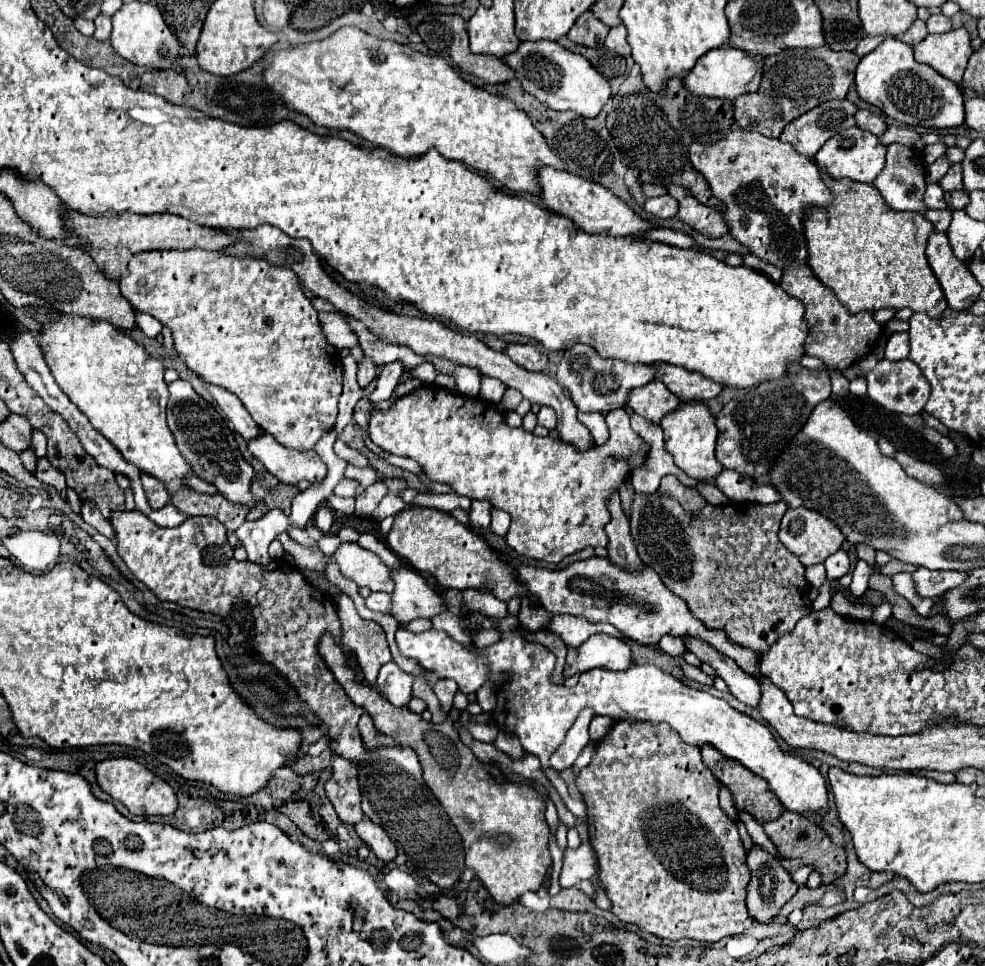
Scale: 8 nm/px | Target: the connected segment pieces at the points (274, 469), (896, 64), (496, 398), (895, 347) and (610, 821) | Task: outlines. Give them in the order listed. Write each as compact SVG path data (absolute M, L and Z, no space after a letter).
M259 435L257 441L255 437L247 441L249 453L263 463L263 467L283 485L297 487L297 481L309 481L309 483L319 483L327 467L321 461L321 457L315 451L309 453L293 453L291 449L285 449L273 437Z
M887 37L871 53L867 53L855 73L857 95L881 109L889 119L895 119L907 127L925 129L951 129L963 123L963 95L957 83L945 79L935 69L917 63L913 59L913 49L893 37Z
M481 377L481 389L479 389L479 397L491 403L499 403L501 397L505 393L505 387L501 387L501 383L497 379L489 379L489 377Z
M893 333L885 345L885 359L901 361L901 359L907 359L907 353L909 353L909 335Z
M617 721L613 731L603 737L597 745L597 753L593 755L591 763L581 769L575 777L575 785L587 803L587 825L589 825L589 839L595 855L599 859L599 881L605 889L609 901L613 903L611 911L623 921L641 927L663 939L697 939L703 943L715 943L725 937L733 937L743 933L747 927L749 911L745 905L745 887L749 883L749 869L745 865L745 849L739 839L735 823L725 815L719 805L719 783L709 771L709 767L701 759L701 751L695 745L685 745L669 725L661 725L661 729L645 729L645 725L629 725L627 721Z

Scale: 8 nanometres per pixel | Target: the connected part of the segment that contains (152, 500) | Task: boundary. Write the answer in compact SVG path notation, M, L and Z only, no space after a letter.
M141 473L141 483L147 495L147 501L153 509L161 509L169 503L169 493L165 489L165 485L161 481L157 481L155 477L149 477L147 473Z

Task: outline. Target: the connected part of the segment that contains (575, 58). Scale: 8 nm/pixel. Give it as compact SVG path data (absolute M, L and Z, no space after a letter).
M537 41L537 43L521 43L517 51L503 57L503 61L517 73L517 79L525 93L539 99L543 105L555 111L575 111L585 117L597 117L601 107L609 101L611 89L609 81L599 75L589 61L581 55L569 53L555 41Z

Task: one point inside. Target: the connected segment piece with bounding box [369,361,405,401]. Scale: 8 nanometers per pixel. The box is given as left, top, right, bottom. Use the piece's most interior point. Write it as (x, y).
(388, 379)

